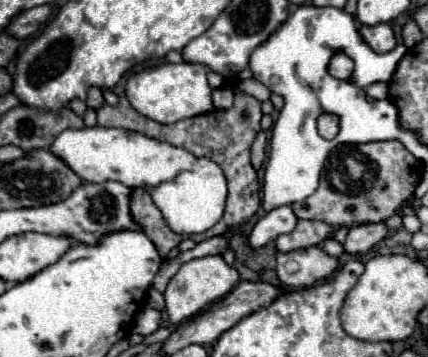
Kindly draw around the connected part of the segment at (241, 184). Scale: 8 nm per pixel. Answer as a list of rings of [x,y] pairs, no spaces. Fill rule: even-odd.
[[[236,92],[236,100],[234,100],[232,108],[212,110],[212,112],[206,112],[206,114],[200,114],[194,118],[174,122],[174,124],[160,124],[160,122],[154,122],[154,120],[142,116],[128,104],[126,96],[120,96],[116,106],[110,106],[106,102],[102,106],[98,106],[96,118],[98,118],[98,126],[114,126],[114,128],[130,130],[130,132],[140,132],[158,142],[168,142],[172,146],[188,150],[194,156],[204,156],[204,158],[210,158],[212,162],[216,162],[224,170],[224,176],[228,181],[225,211],[220,219],[220,234],[240,228],[258,212],[260,182],[258,182],[256,170],[250,164],[250,146],[252,146],[256,134],[260,132],[262,112],[260,112],[260,102],[254,96]],[[244,112],[248,114],[248,118],[244,118]]]

